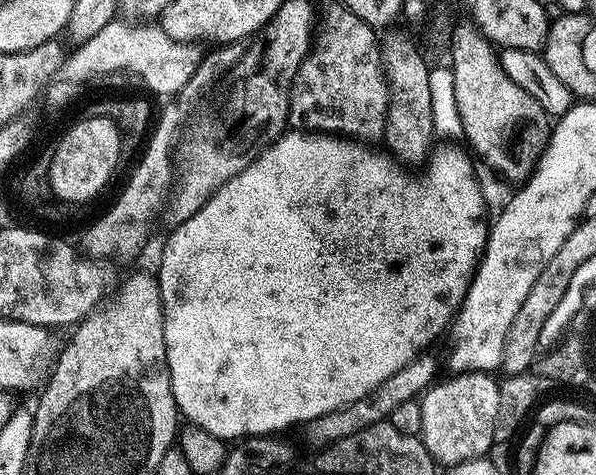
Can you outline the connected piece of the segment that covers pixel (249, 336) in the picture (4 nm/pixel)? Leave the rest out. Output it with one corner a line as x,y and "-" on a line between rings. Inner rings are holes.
287,132
266,147
256,161
244,168
244,172
221,186
196,216
169,231
171,234
162,246
156,277
162,297
170,387
174,403
187,423
204,428
204,432
212,432
212,436
223,440
286,432
297,422
311,422
360,400
360,396
368,396
376,384
384,384
388,376
400,372
404,364
423,353
429,347
426,345
449,320
451,323
466,296
467,286
474,279
482,251
486,249
488,222
482,219
486,214
486,198
482,195
474,168
452,150
447,154
435,153
428,162
430,172
422,182
409,182
401,174
401,169
390,170
391,159
385,153
373,154
370,150
373,149
340,136

